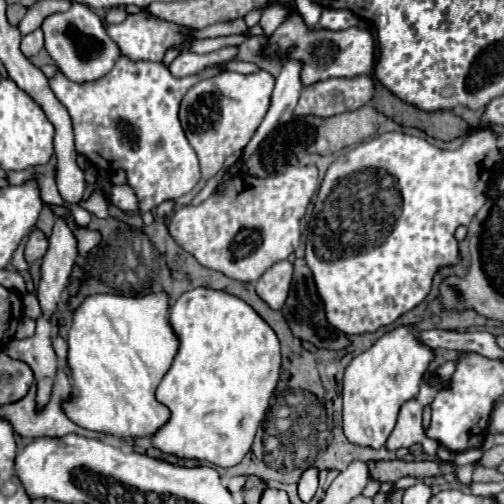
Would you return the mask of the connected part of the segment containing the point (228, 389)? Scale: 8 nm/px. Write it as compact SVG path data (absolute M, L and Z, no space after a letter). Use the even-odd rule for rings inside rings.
M195 288L179 296L169 314L171 328L179 338L177 356L157 388L157 400L171 410L171 416L155 436L151 436L153 448L163 454L171 454L185 460L199 460L221 468L237 466L249 452L257 426L265 418L269 400L275 392L281 354L279 340L267 322L243 300L209 288Z

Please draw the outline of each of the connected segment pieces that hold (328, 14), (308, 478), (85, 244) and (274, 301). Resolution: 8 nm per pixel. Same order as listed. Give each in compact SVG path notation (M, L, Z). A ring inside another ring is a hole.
M323 10L323 16L317 26L327 30L345 30L357 26L357 22L359 18L351 10Z
M307 468L307 472L303 472L303 476L297 482L299 498L303 502L311 502L317 488L319 488L319 470L317 468Z
M75 228L75 240L79 240L79 256L87 258L89 252L101 244L101 234L89 228Z
M289 260L273 264L255 284L257 296L271 308L271 310L281 310L281 306L287 300L289 286L291 286L291 276L293 276L293 266Z

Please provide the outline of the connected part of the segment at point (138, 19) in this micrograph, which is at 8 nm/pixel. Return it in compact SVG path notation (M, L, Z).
M145 12L129 14L125 22L107 26L107 34L119 44L127 58L151 62L161 62L169 46L185 42L179 32L181 26L159 18L147 18Z

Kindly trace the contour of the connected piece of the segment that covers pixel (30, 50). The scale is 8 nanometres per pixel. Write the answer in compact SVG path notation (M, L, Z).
M33 30L31 34L25 34L21 38L21 52L31 58L35 56L39 50L43 48L43 32L41 30Z

